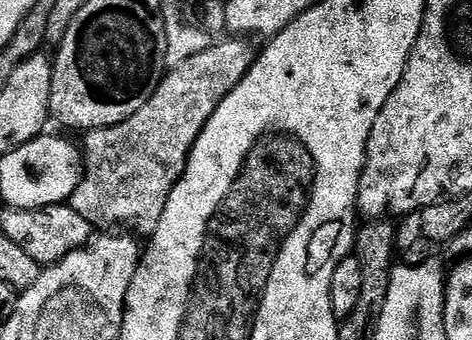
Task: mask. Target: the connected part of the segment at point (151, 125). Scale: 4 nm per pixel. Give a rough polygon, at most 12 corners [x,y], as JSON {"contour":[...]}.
{"contour":[[242,36],[89,131],[68,204],[154,233],[204,124],[254,66]]}

